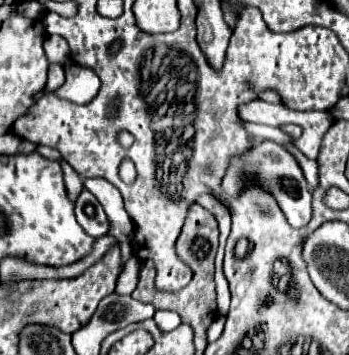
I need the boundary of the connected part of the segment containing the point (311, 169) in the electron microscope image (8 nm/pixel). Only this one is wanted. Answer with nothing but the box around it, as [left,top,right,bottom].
[286,144,318,188]

